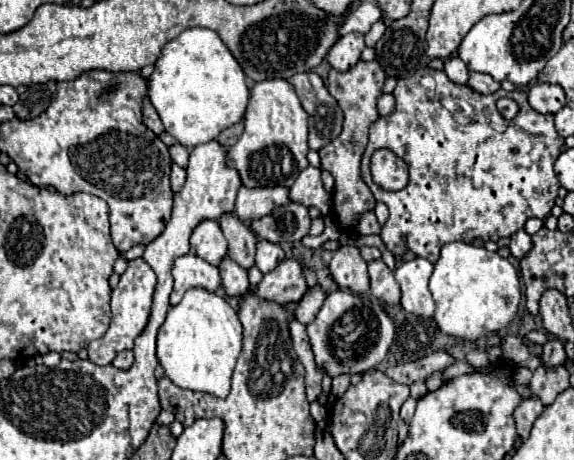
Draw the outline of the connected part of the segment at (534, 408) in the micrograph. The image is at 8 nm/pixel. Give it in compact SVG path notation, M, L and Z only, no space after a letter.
M528 398L516 408L514 418L516 418L516 428L520 434L520 440L526 440L530 436L532 424L538 418L538 414L542 414L542 410L544 410L544 406L540 404L538 398Z

